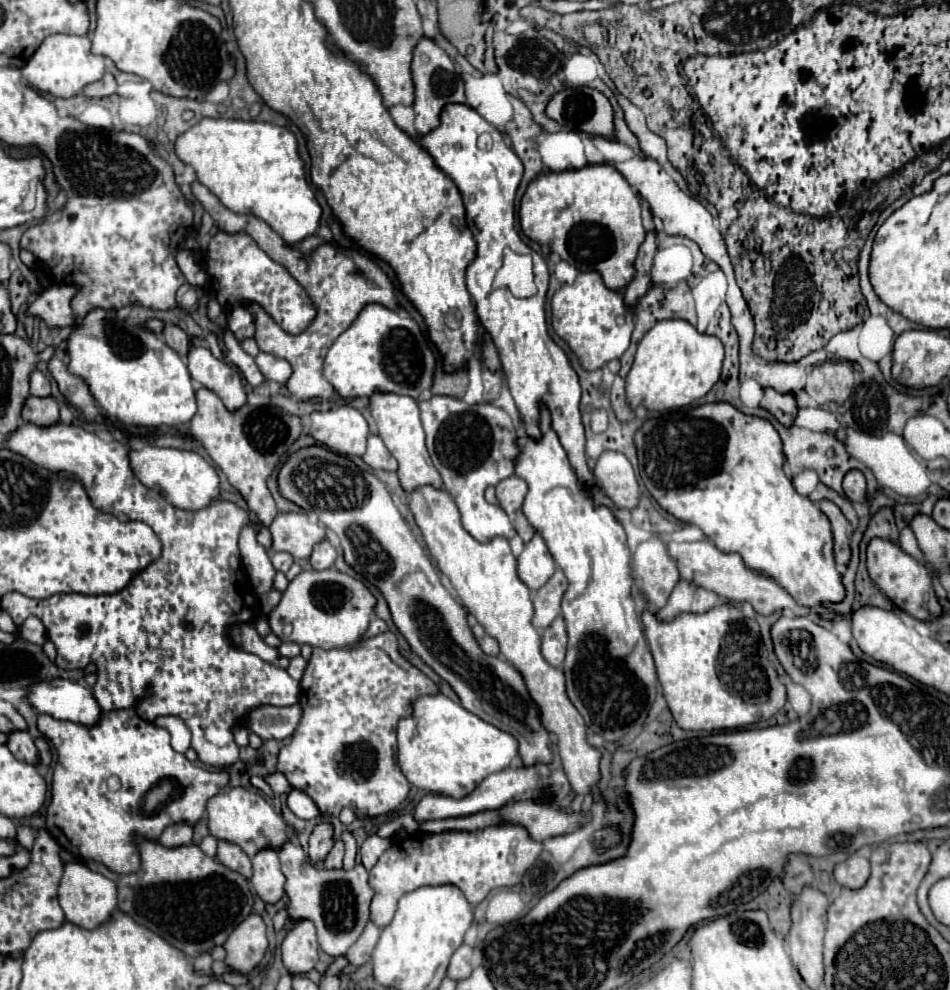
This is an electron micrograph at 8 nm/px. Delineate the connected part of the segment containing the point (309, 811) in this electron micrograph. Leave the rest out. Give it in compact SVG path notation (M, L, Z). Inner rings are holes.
M292 789L292 791L288 793L286 803L288 803L288 809L290 809L296 817L300 817L300 819L314 819L314 817L320 815L320 813L318 813L318 807L314 805L314 801L312 801L306 793L302 793L302 791L298 791L298 789Z

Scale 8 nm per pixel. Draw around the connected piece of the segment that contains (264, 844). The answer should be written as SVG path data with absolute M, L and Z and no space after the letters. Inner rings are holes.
M244 787L228 789L208 801L208 829L216 839L224 839L242 847L248 857L254 857L264 849L280 851L284 843L294 839L294 829L282 819L282 815L278 815L264 797Z

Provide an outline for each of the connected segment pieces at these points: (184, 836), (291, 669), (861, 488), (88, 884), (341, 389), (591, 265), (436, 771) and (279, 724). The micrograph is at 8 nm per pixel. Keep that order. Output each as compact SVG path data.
M180 821L180 823L172 823L168 825L162 835L160 835L160 843L166 847L178 847L178 845L188 845L192 843L192 835L194 835L194 827Z
M300 655L294 657L294 659L290 661L290 665L288 665L288 673L290 673L294 679L298 679L298 681L300 681L300 677L302 677L304 669L306 669L306 659L300 657Z
M852 469L844 477L844 493L852 503L862 503L866 501L866 479L860 471Z
M68 863L64 865L64 875L58 887L58 901L66 921L82 929L96 929L100 923L108 921L116 909L116 883L100 873L90 871L84 863Z
M368 303L352 325L332 343L326 355L324 375L340 397L368 397L380 389L416 399L422 389L432 385L434 367L434 353L412 317L402 317L380 303Z
M608 163L586 165L572 171L544 171L534 177L520 201L520 227L526 237L540 245L548 245L578 271L598 271L604 283L616 291L624 289L630 277L634 277L634 257L646 237L640 217L640 199L634 195L628 181Z
M442 693L422 695L412 703L412 715L398 721L398 765L406 779L426 791L464 797L484 777L502 771L518 755L518 741L482 721Z
M260 705L248 713L248 727L260 739L286 739L294 733L302 719L302 707L288 705L288 707L274 707L274 705Z

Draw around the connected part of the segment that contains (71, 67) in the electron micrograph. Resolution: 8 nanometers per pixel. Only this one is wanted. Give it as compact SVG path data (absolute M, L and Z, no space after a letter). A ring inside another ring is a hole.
M50 35L42 41L30 61L22 67L22 77L38 91L50 93L54 97L74 97L88 83L98 81L106 71L106 59L102 55L94 55L90 51L90 39L76 35Z

